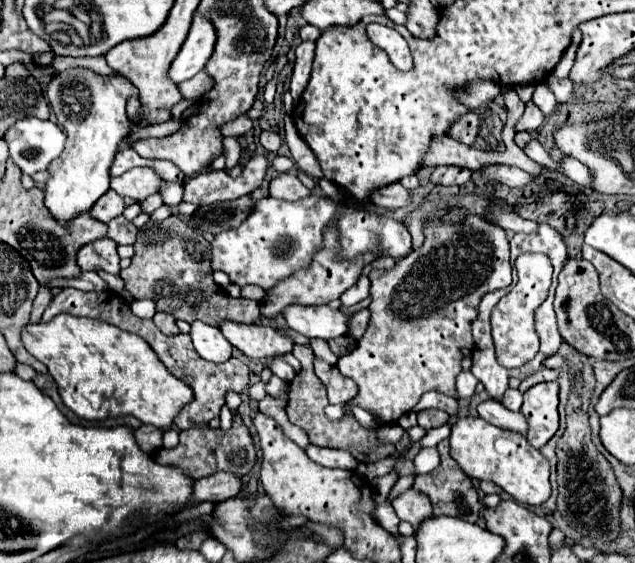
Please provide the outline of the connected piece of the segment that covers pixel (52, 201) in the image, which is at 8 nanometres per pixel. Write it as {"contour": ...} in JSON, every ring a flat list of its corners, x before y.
{"contour":[[71,68,51,78,47,98,59,124,67,132,67,144,63,154,47,168,49,180,45,182,43,192,45,206,63,226,67,226,71,218,89,212,109,190,109,168,117,154,117,146,131,132,131,122,125,114,125,104,131,94,139,92,125,76,99,76,91,70]]}

